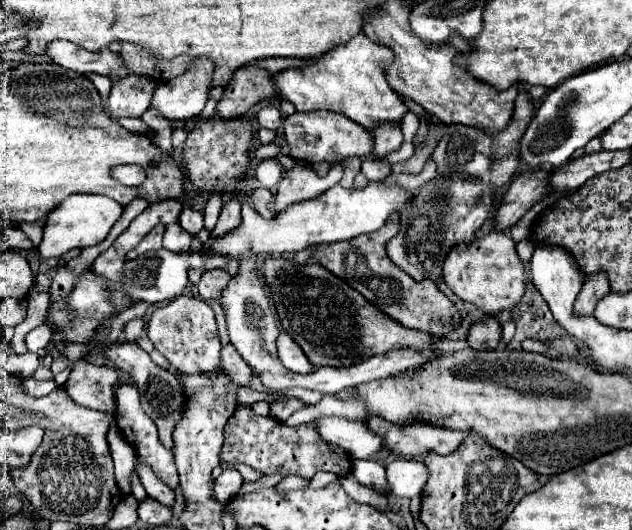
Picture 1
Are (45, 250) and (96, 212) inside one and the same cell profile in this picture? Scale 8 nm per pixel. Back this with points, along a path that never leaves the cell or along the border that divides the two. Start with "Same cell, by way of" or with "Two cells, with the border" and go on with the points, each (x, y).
Same cell, by way of (95, 217)

